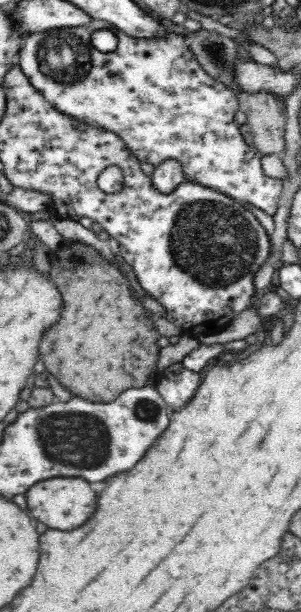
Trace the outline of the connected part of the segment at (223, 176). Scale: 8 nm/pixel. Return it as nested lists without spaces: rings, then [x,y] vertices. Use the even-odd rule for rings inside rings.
[[[92,18],[88,26],[85,27],[64,27],[44,32],[35,32],[31,35],[25,36],[25,45],[19,50],[20,69],[27,76],[29,83],[49,102],[57,111],[69,114],[73,118],[83,120],[87,124],[93,126],[101,126],[107,130],[114,131],[119,138],[123,139],[125,146],[131,150],[131,154],[135,154],[140,162],[147,162],[156,166],[166,159],[177,159],[181,166],[183,166],[184,180],[189,182],[199,182],[205,187],[212,187],[221,193],[227,194],[239,203],[248,203],[254,205],[257,209],[264,211],[267,215],[273,217],[277,213],[279,207],[279,197],[281,197],[282,179],[271,178],[265,175],[261,168],[261,160],[257,157],[257,153],[245,143],[245,139],[241,132],[239,132],[239,124],[235,122],[235,113],[239,111],[239,102],[237,96],[233,94],[231,88],[227,88],[225,84],[213,80],[209,74],[199,65],[195,59],[193,52],[189,49],[184,36],[167,33],[167,35],[159,35],[155,39],[135,39],[117,29],[114,25],[104,22],[101,19]],[[97,29],[108,29],[112,31],[118,39],[117,47],[109,53],[99,53],[99,50],[91,47],[91,33]]]

